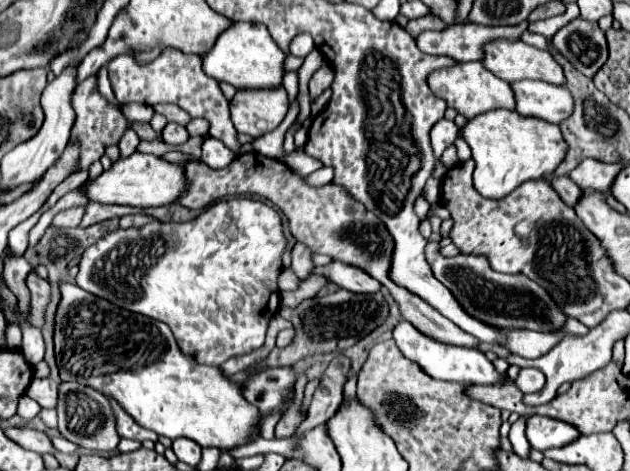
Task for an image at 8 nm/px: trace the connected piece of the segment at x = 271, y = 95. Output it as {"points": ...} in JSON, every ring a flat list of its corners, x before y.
{"points":[[283,87,275,89,243,89,229,103,231,121,239,133,261,137,285,119,289,103]]}

